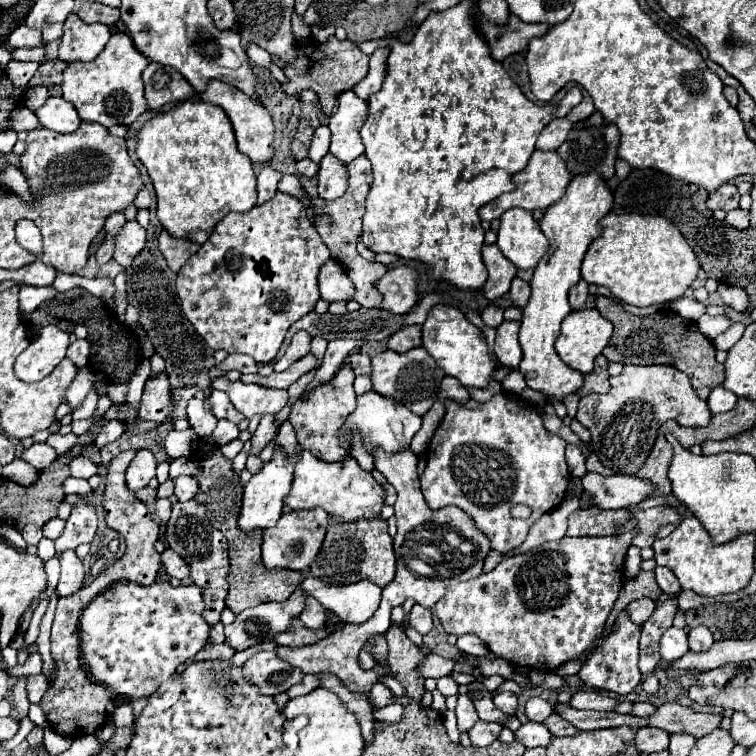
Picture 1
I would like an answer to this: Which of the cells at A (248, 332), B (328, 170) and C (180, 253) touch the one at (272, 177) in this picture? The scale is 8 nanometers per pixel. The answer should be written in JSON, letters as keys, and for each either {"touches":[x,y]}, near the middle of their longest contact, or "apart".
{"A":{"touches":[267,199]},"B":"apart","C":"apart"}

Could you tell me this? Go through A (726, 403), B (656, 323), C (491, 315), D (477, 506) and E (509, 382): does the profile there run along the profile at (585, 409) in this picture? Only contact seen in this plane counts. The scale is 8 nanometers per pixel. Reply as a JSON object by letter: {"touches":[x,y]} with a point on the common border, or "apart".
{"A":{"touches":[708,407]},"B":{"touches":[674,367]},"C":"apart","D":"apart","E":"apart"}

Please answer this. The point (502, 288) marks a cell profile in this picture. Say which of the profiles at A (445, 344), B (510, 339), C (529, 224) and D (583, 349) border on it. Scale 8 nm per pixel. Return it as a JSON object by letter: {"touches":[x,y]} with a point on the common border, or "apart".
{"A":"apart","B":"apart","C":{"touches":[506,257]},"D":"apart"}

